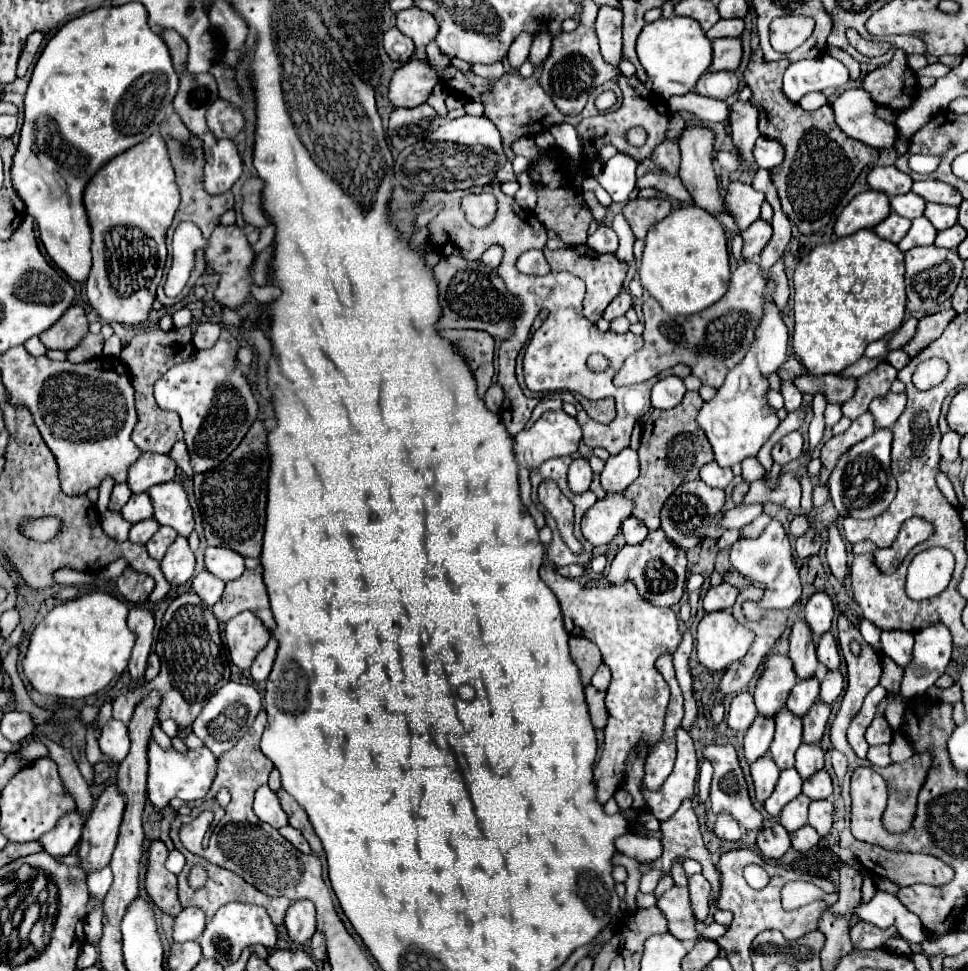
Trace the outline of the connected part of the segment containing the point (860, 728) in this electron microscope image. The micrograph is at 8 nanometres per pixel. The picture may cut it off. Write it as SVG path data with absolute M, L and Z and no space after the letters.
M875 686L875 688L865 696L865 702L863 702L861 710L857 712L857 716L853 718L853 722L851 722L849 730L847 730L849 744L851 744L851 748L855 750L855 754L857 754L859 758L865 758L865 756L867 756L869 744L867 744L867 740L865 740L865 730L867 730L867 726L871 724L871 720L875 718L877 706L879 706L879 702L881 702L885 696L887 696L885 688L883 688L883 686Z

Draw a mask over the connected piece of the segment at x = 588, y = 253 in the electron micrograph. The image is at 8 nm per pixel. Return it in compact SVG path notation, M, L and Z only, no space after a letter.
M579 244L579 246L571 246L571 248L559 248L559 250L543 248L543 252L545 252L545 258L547 258L551 270L571 272L587 284L587 294L583 300L585 318L595 324L603 316L603 312L611 304L611 300L623 290L623 280L627 274L627 262L621 262L615 254L599 254L593 248L589 248L587 244Z

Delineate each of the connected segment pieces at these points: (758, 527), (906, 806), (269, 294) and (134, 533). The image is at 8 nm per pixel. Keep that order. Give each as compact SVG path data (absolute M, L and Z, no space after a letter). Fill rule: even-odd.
M761 514L759 518L755 518L751 524L747 524L743 530L741 530L741 538L755 538L763 532L763 528L771 522L771 518L767 514Z
M931 752L913 754L903 764L889 764L885 768L871 766L871 768L879 772L889 786L889 806L883 816L885 828L893 833L909 830L917 808L917 794L931 768Z
M253 286L251 294L253 294L253 298L257 302L269 304L269 302L273 302L273 300L277 300L281 296L281 290L277 286Z
M153 518L141 520L141 522L137 522L137 524L131 526L129 540L135 542L135 544L147 544L151 540L151 536L157 532L157 528L159 528L159 522L155 522Z

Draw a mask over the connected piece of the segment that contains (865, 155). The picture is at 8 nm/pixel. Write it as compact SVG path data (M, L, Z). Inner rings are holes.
M757 50L753 52L749 64L747 64L747 70L745 70L745 82L747 86L751 88L753 96L751 96L751 104L759 110L759 130L763 136L771 136L775 140L779 140L783 146L785 146L785 160L781 166L775 166L769 170L771 174L771 180L779 192L779 200L781 200L781 208L783 212L789 216L789 220L797 226L797 230L801 234L815 234L819 232L823 226L829 224L831 220L831 214L835 210L835 206L839 204L839 200L847 194L847 190L853 186L855 178L859 176L859 172L867 166L867 164L873 164L877 158L879 158L879 152L859 140L853 140L849 138L847 134L841 132L841 128L837 128L835 120L833 120L833 110L829 104L821 106L819 110L815 112L805 112L799 108L799 104L791 102L785 98L783 90L781 90L781 74L783 70L787 68L789 62L785 60L779 60L779 62L767 62L763 58L763 52ZM815 180L815 190L807 190L807 184Z

